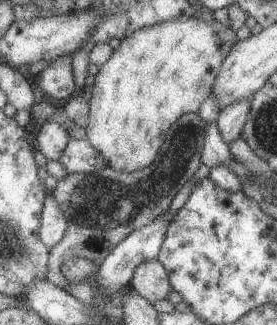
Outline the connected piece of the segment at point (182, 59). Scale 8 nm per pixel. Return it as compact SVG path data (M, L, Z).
M178 17L134 30L119 39L119 45L98 67L93 85L86 91L89 101L85 137L115 171L132 172L147 167L161 148L171 124L186 113L196 113L211 88L220 65L236 42L230 27L216 19Z

